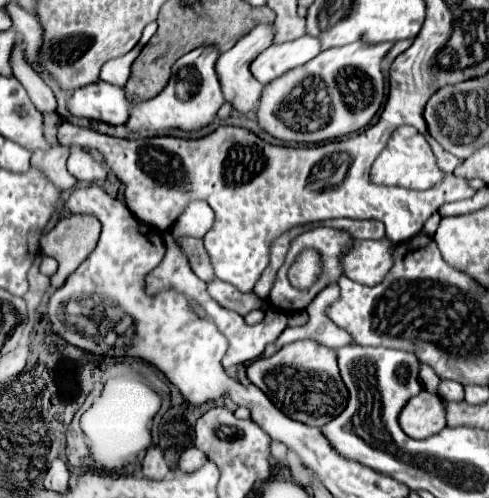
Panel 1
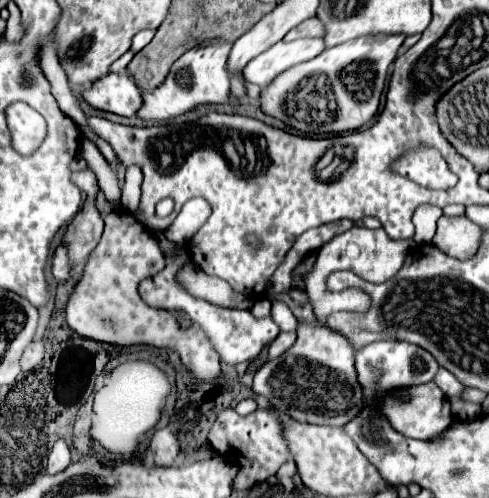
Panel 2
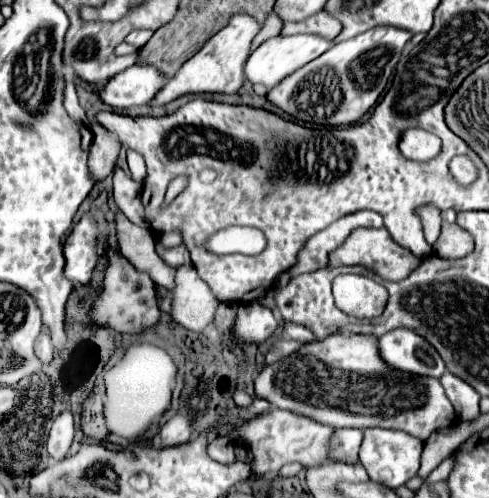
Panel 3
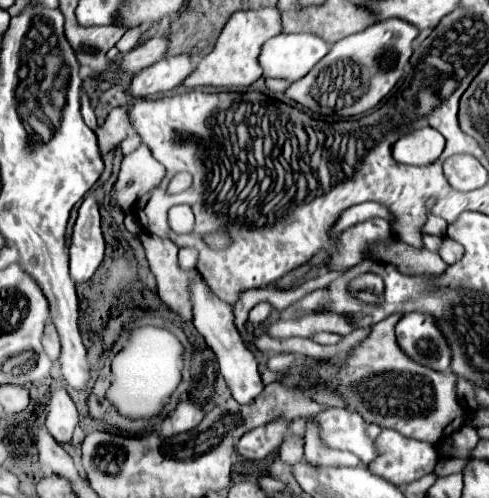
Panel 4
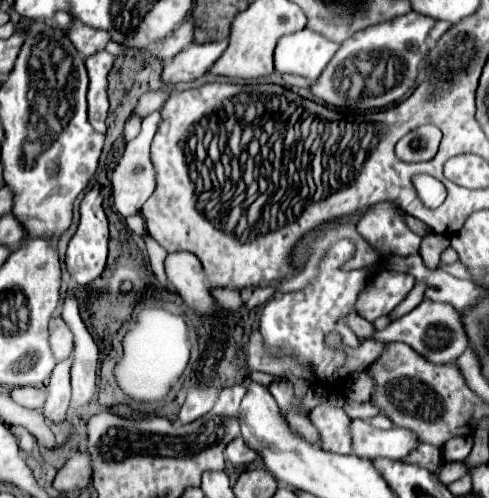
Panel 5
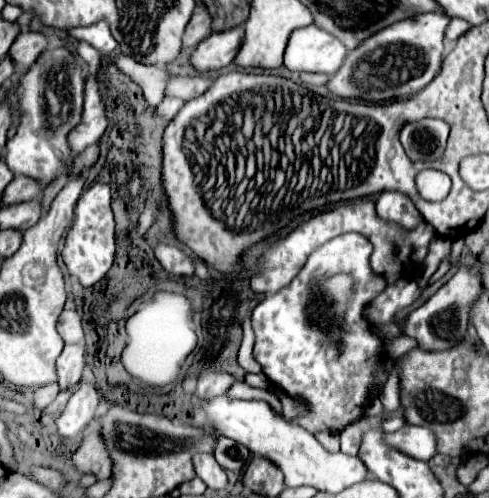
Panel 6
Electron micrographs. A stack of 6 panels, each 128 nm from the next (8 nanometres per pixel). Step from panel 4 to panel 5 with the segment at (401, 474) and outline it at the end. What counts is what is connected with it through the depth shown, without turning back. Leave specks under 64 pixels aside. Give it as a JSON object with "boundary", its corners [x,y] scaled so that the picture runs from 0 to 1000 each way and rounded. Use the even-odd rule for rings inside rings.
{"boundary":[[[855,892],[834,920],[822,920],[830,932],[859,932],[879,948],[892,948],[904,926],[904,908],[898,900],[883,900],[883,892]]]}

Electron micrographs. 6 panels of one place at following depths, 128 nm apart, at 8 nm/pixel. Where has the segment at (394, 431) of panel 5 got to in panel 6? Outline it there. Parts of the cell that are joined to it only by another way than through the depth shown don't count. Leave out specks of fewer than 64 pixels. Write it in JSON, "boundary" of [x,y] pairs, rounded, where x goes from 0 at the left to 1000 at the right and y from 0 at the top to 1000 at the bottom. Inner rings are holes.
{"boundary":[[[830,851],[806,871],[785,867],[785,884],[789,892],[802,892],[802,900],[818,900],[818,908],[847,916],[851,924],[879,924],[892,916],[892,876],[867,855]]]}

